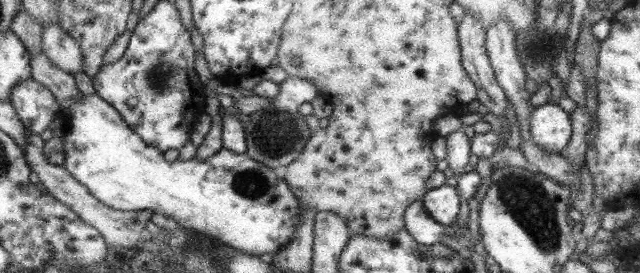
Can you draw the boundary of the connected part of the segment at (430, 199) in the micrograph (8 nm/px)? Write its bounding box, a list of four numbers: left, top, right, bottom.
[421,184,461,225]

